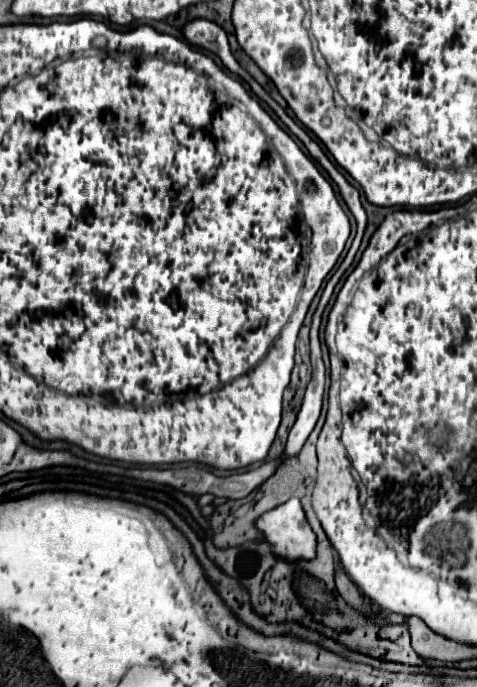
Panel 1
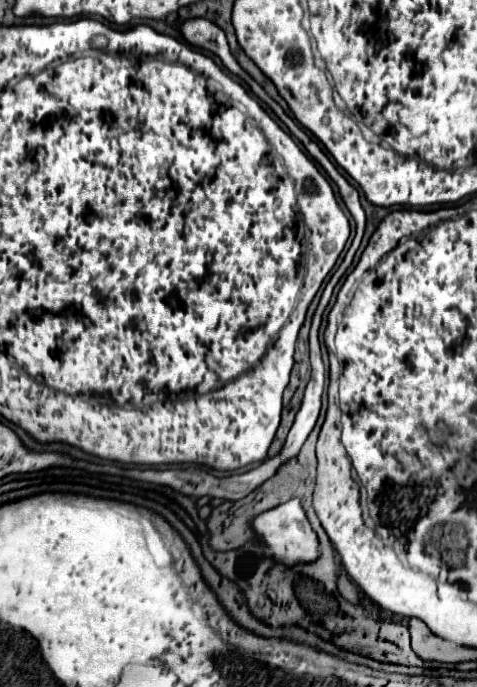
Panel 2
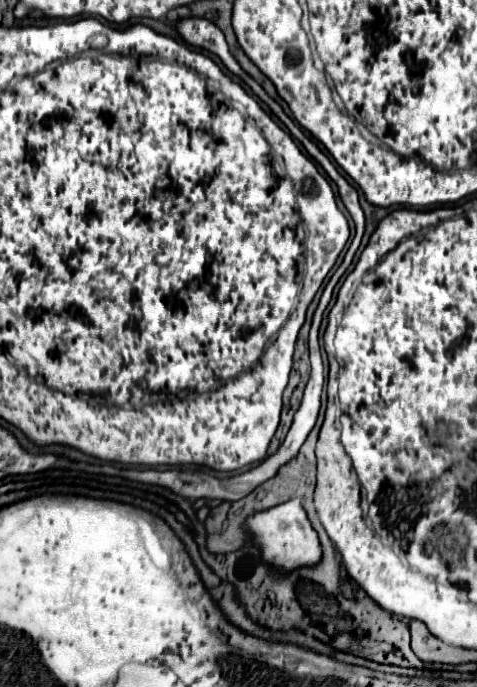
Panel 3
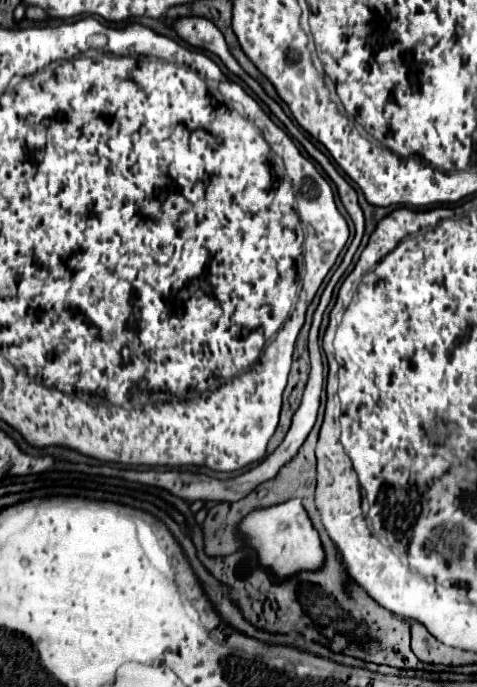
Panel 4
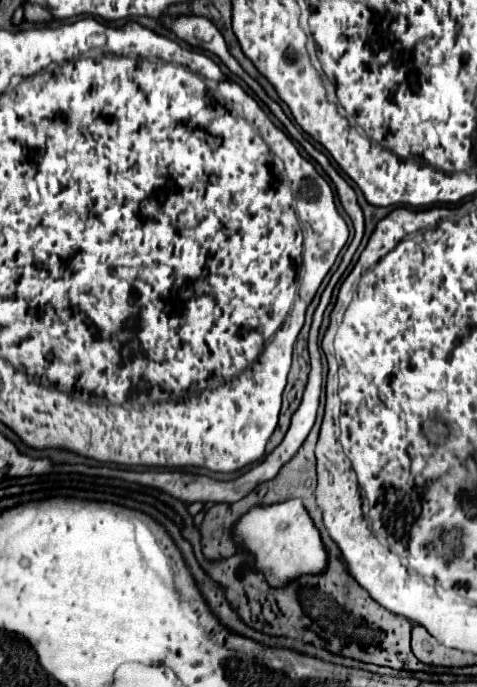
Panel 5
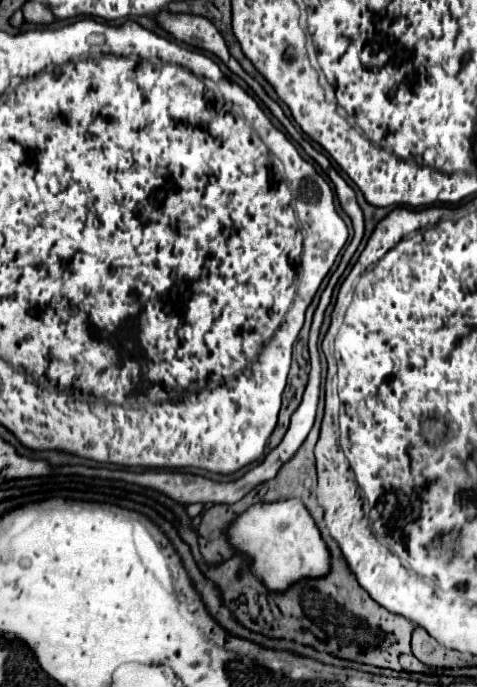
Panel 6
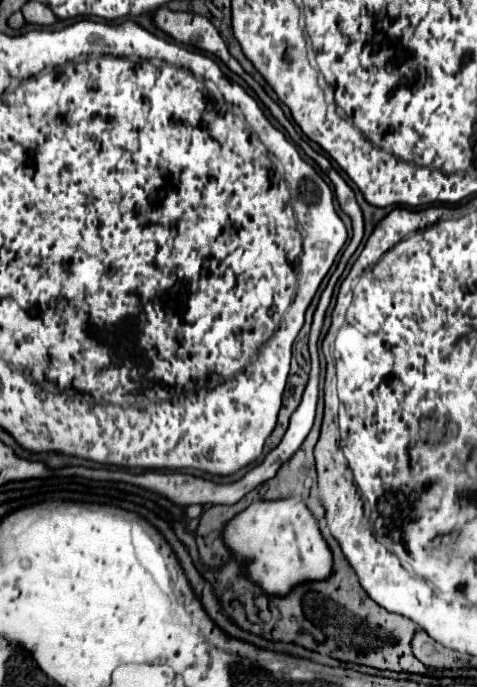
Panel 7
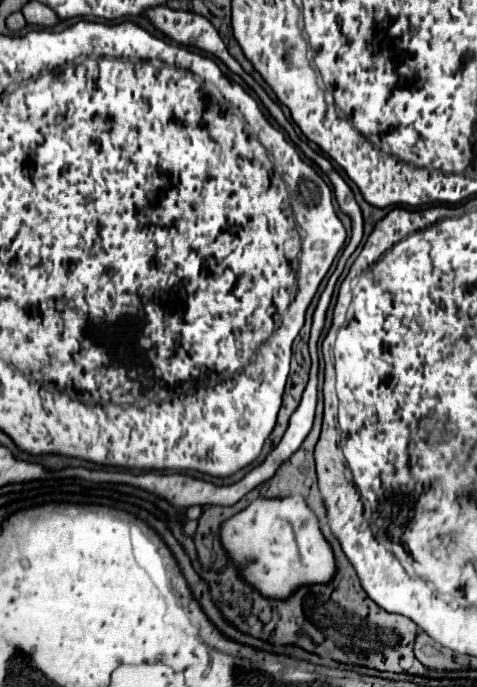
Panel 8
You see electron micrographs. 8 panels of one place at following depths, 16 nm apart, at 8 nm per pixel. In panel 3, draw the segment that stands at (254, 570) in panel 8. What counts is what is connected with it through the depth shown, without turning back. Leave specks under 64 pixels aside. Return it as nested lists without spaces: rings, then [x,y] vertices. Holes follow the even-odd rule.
[[[292,498],[280,506],[268,508],[264,512],[256,512],[244,520],[244,528],[250,536],[250,542],[260,548],[260,560],[264,564],[272,564],[272,568],[280,574],[290,574],[298,568],[314,568],[322,560],[322,548],[316,530],[312,528],[306,510],[302,508],[298,498]]]

